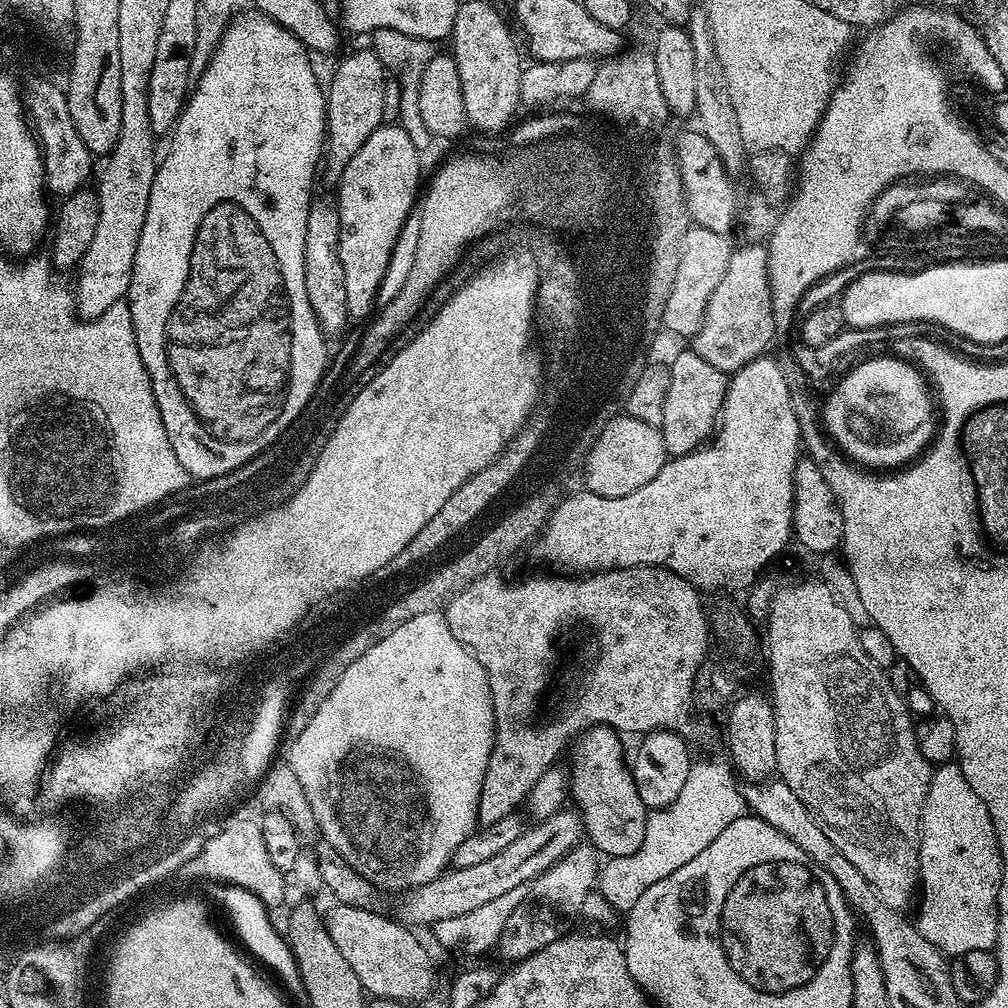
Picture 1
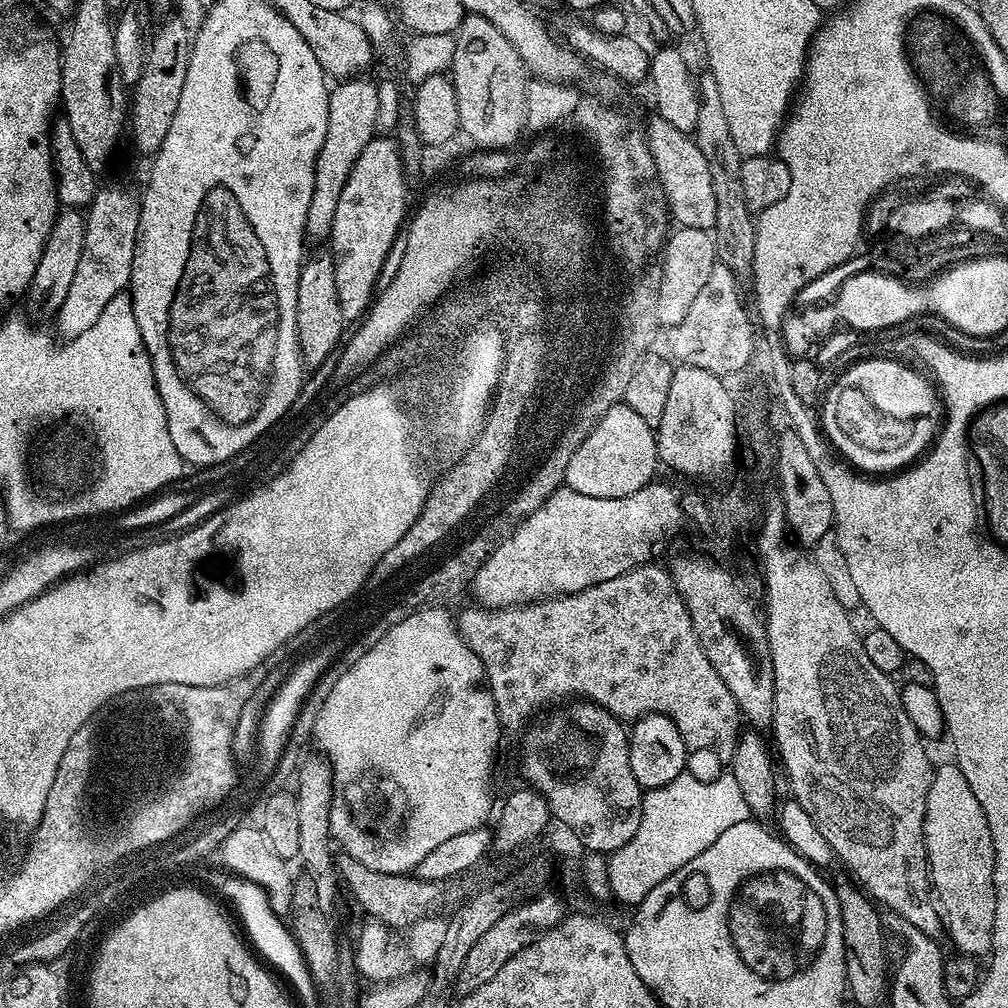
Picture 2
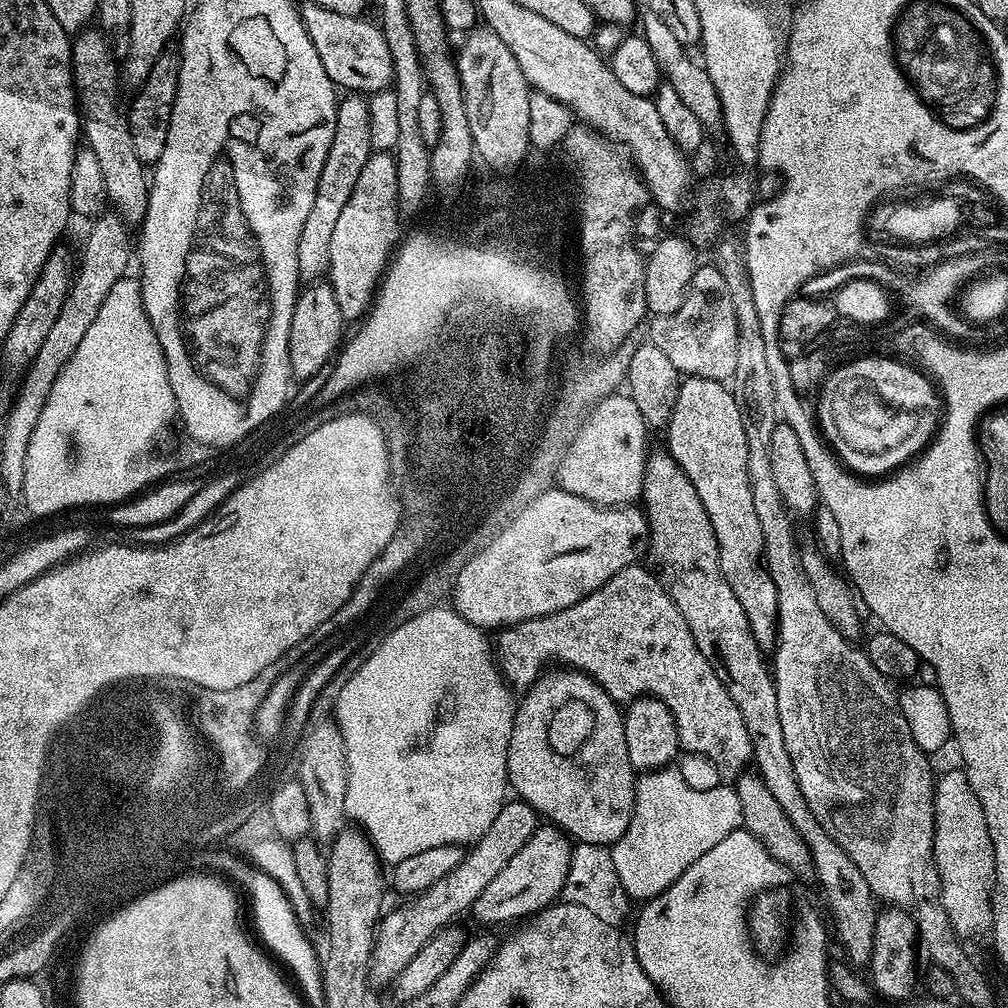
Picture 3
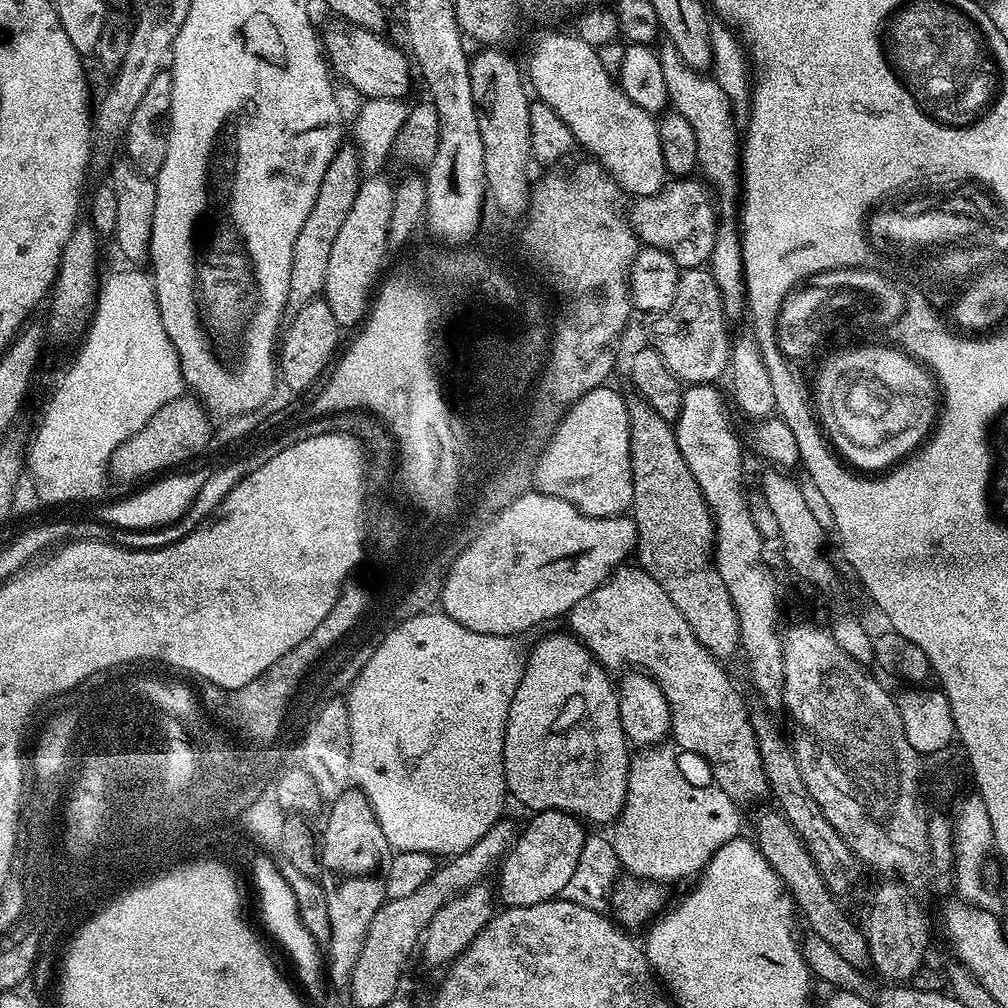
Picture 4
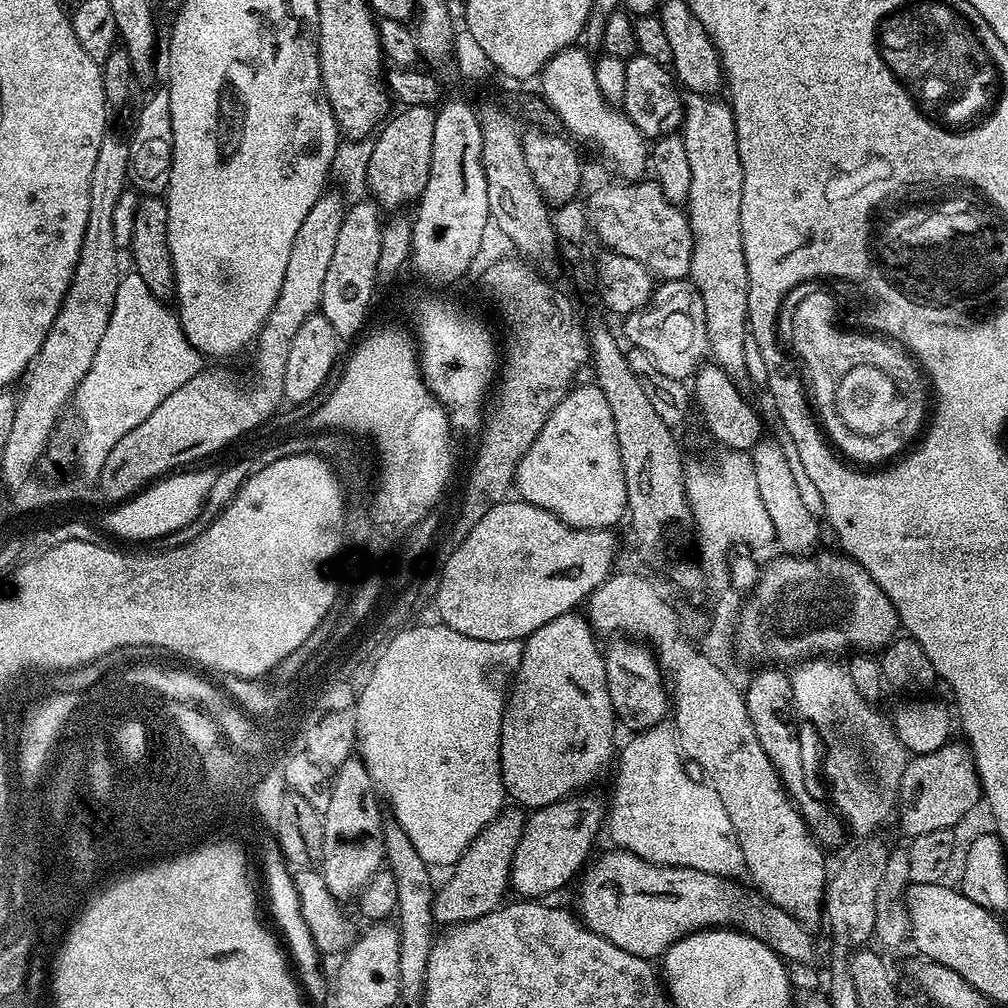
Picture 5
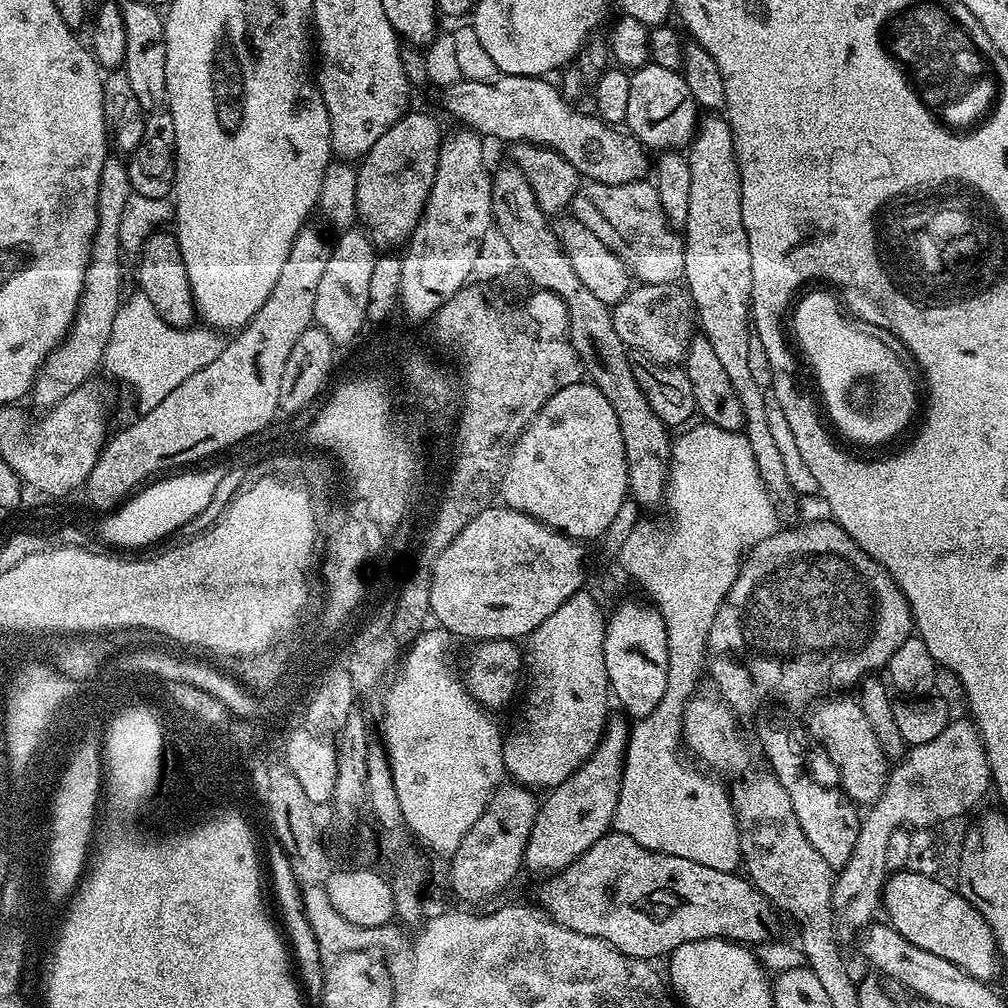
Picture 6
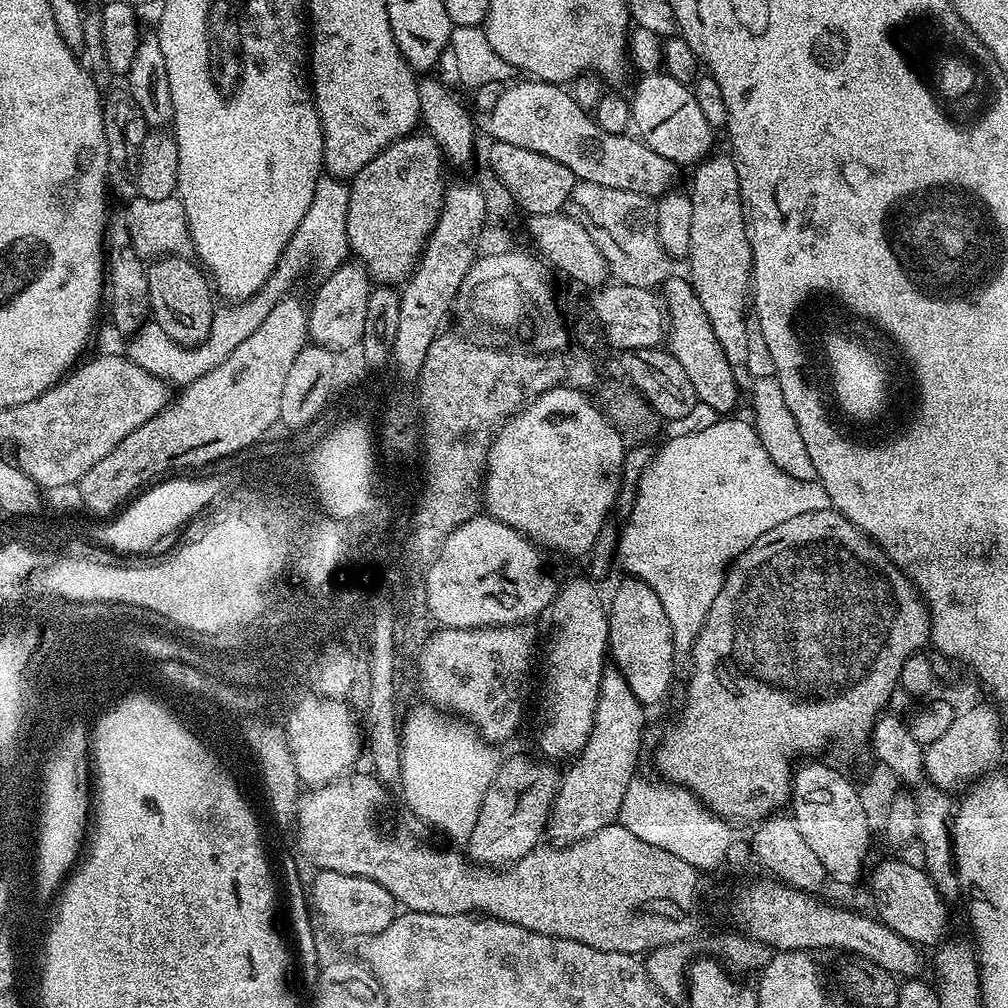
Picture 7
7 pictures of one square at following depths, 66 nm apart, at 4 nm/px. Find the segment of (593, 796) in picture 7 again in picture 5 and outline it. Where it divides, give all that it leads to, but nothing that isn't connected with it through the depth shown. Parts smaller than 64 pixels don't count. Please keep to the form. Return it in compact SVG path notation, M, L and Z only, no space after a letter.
M577 794L545 808L535 809L525 819L524 833L514 850L510 877L511 891L517 892L517 897L535 901L548 898L551 892L566 887L576 875L576 879L581 875L582 869L589 863L592 843L600 828L602 832L606 820L605 805L603 808L594 797L588 795L592 794Z

